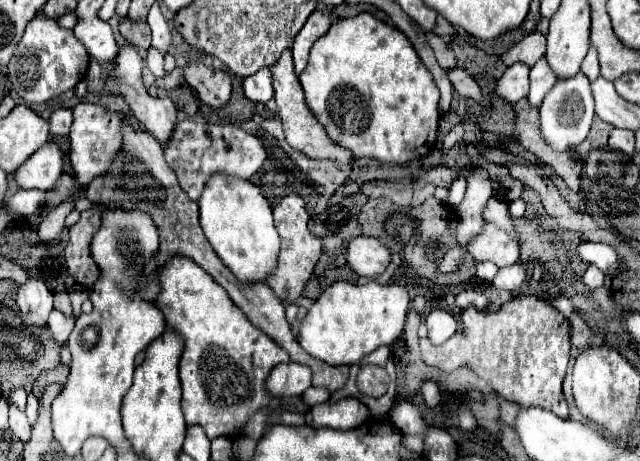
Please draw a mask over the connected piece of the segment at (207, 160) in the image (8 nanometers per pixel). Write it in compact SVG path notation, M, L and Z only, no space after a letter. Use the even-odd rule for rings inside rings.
M191 120L177 122L171 138L163 144L165 160L171 170L177 174L179 186L191 200L199 200L205 184L211 176L221 174L227 178L249 180L265 162L267 152L263 144L249 132L233 126L233 124L195 124Z

